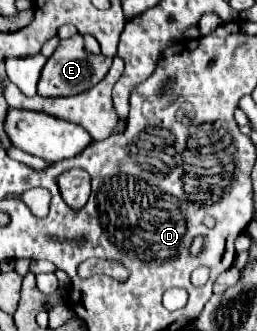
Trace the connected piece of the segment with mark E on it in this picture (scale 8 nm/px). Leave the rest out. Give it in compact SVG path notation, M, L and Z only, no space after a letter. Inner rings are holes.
M75 34L67 40L61 40L57 46L57 52L53 52L53 56L49 56L47 64L41 70L37 94L53 98L53 96L73 96L73 94L85 92L103 80L103 76L109 72L109 66L111 66L111 58L105 58L103 54L99 54L99 56L87 54L83 48L83 36Z

